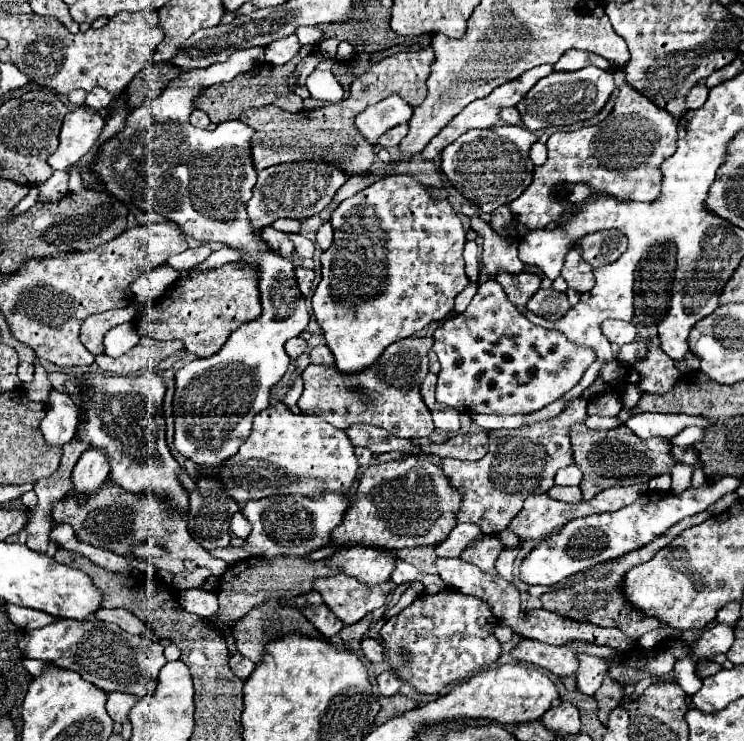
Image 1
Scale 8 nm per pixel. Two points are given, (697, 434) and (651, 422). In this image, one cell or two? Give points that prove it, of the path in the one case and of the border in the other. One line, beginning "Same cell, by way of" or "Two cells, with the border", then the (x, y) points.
Two cells, with the border (671, 440), (680, 431), (682, 431), (682, 429), (685, 429), (686, 427), (698, 426), (703, 428)

